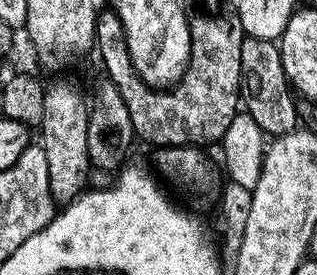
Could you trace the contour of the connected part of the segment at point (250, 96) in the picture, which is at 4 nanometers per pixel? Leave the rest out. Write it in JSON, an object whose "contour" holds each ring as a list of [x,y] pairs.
{"contour":[[[245,36],[242,43],[242,71],[240,72],[240,87],[242,90],[242,109],[262,127],[269,138],[275,139],[292,133],[298,128],[295,113],[297,98],[288,83],[288,76],[282,67],[280,46],[276,41],[267,41],[257,37]]]}

